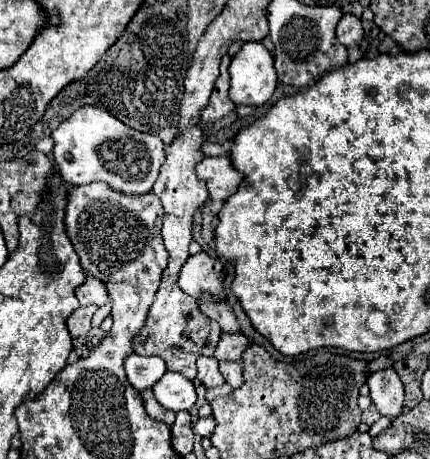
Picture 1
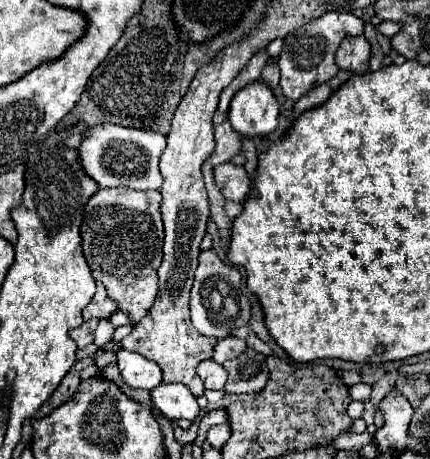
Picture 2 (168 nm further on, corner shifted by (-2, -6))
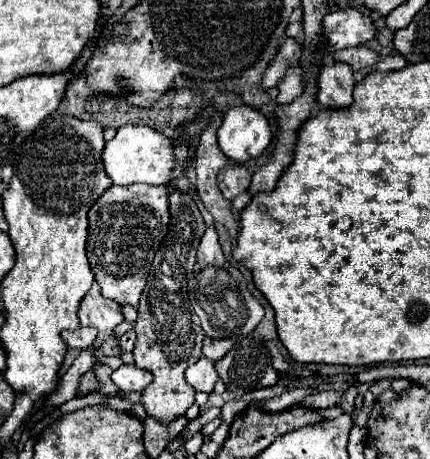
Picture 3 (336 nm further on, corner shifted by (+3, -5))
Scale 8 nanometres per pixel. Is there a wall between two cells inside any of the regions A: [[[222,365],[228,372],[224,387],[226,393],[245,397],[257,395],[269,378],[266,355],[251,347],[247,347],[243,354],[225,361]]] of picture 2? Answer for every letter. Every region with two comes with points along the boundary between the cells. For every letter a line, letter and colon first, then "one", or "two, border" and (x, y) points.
A: one

